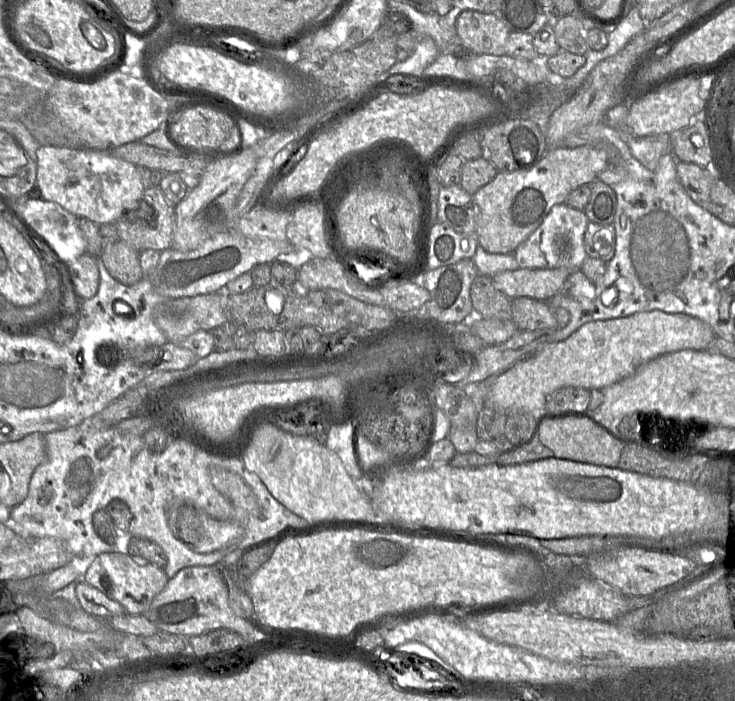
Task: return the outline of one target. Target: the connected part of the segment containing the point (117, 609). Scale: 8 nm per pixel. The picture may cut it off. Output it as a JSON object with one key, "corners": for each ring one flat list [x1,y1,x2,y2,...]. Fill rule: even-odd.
{"corners":[[84,580,75,582,77,599,81,608,87,613,101,619,126,615,125,608,104,593,87,584]]}

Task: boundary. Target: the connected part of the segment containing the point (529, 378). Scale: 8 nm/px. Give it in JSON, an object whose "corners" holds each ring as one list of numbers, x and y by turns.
{"corners":[[654,310,584,324,567,339,550,343,539,353,525,356,492,378,489,397,499,408,517,408,534,416,536,429,550,416,545,413,547,396,563,386,603,389,632,375,645,363,682,350,707,350,716,338,704,321,687,314]]}

